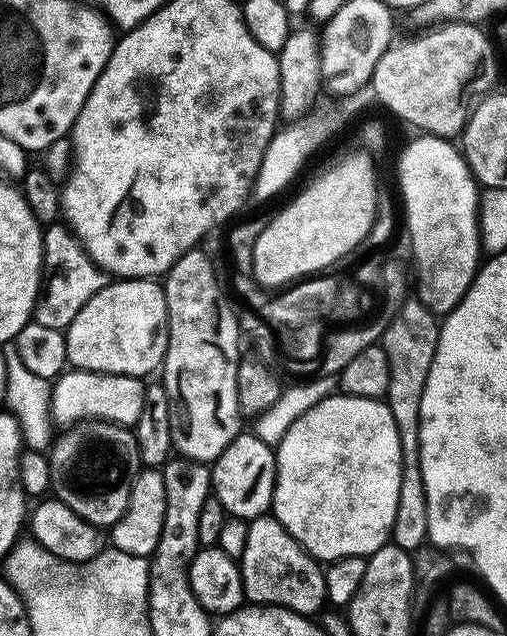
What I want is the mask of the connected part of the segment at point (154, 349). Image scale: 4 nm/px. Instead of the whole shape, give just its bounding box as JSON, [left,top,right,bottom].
[64,278,166,377]

